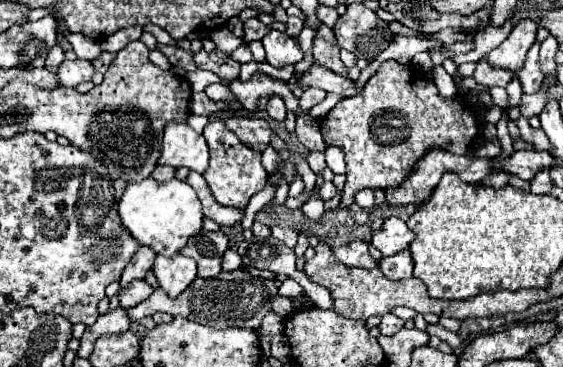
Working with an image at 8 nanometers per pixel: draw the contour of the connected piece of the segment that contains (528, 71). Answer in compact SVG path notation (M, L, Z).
M533 43L529 53L527 53L527 61L523 65L523 69L517 71L517 77L521 79L523 85L523 93L537 93L541 89L543 83L543 71L539 65L539 43Z

